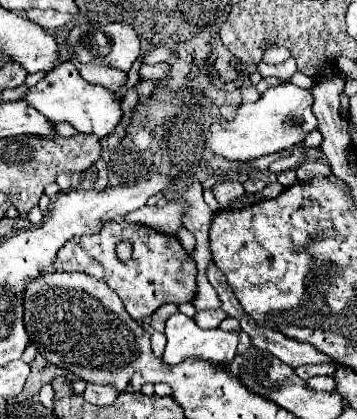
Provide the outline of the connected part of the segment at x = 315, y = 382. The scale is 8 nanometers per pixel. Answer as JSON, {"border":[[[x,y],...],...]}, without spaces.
{"border":[[[310,377],[308,387],[316,389],[316,391],[334,391],[336,389],[336,381],[334,377]]]}

